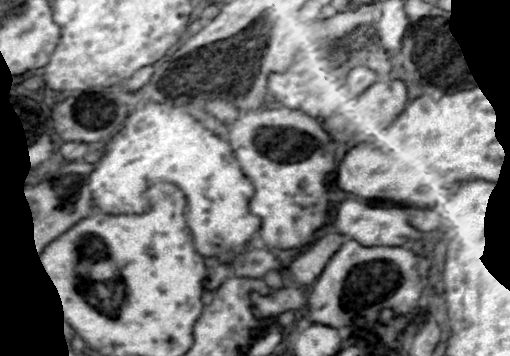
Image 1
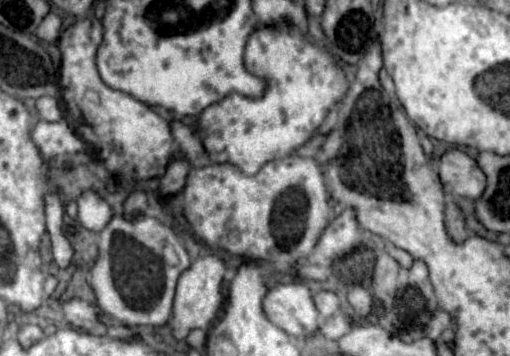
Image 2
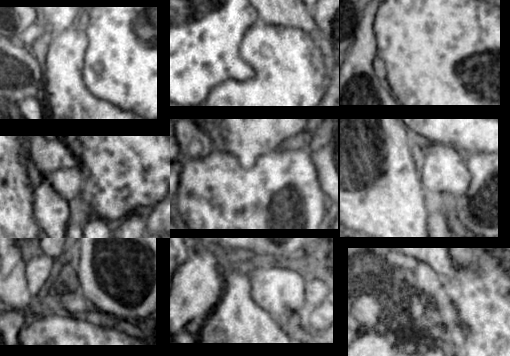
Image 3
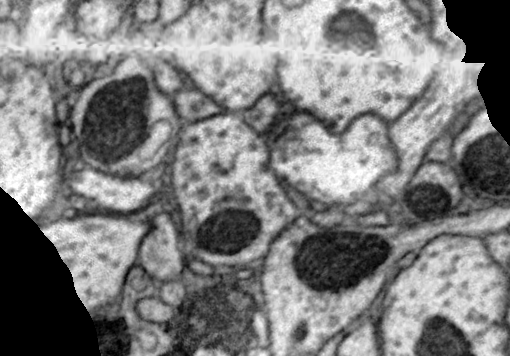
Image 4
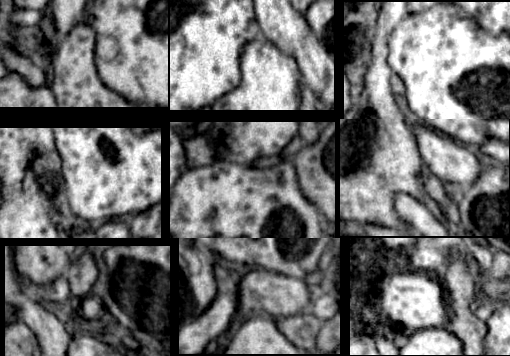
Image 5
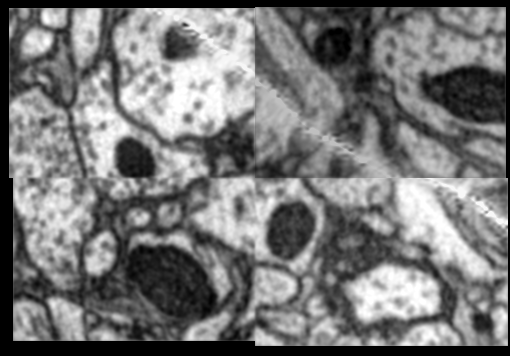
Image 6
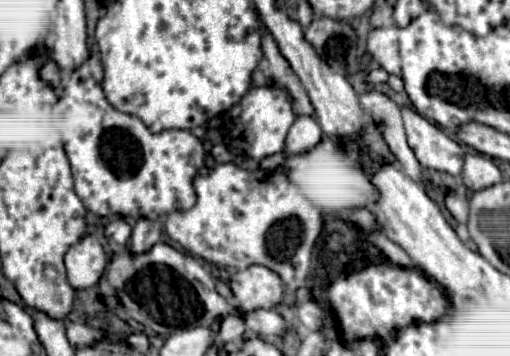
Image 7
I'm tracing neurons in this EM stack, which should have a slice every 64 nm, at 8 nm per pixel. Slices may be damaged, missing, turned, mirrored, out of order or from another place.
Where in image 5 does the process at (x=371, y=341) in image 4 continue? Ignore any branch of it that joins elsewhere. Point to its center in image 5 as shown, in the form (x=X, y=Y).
(x=452, y=162)

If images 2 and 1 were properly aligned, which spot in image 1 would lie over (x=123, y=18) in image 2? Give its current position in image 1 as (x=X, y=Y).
(x=124, y=342)

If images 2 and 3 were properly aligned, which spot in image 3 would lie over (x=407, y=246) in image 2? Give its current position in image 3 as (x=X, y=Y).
(x=414, y=256)

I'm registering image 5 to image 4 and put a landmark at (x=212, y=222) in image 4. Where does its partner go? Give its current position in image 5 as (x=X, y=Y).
(x=282, y=238)

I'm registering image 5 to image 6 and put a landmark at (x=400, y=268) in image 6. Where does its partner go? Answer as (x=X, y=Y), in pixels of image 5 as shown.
(x=405, y=274)

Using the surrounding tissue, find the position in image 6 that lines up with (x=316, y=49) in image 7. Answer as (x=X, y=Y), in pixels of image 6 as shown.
(x=306, y=51)

